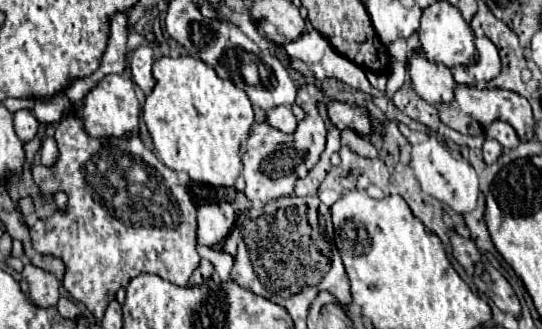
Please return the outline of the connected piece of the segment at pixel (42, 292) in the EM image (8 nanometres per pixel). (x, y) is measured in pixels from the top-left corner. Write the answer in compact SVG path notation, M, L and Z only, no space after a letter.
M27 262L23 268L23 278L29 284L29 298L37 306L55 306L59 300L59 280L45 272L43 268Z

